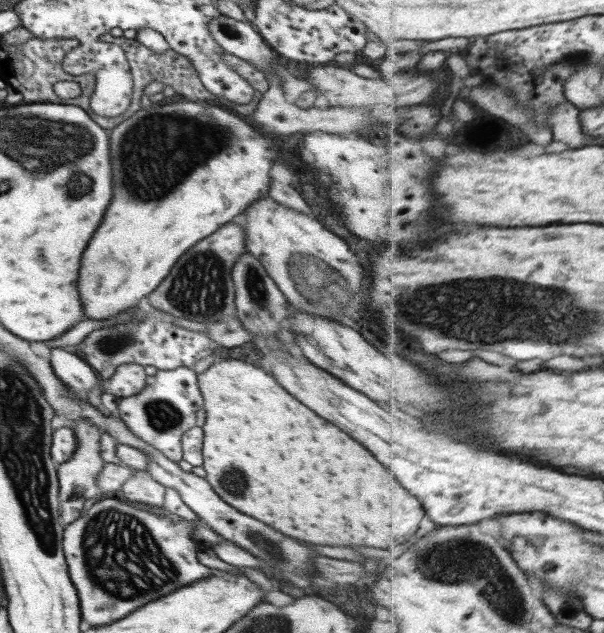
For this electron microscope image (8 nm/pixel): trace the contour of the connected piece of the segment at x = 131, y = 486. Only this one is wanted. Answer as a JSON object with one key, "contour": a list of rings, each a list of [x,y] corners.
{"contour":[[[146,470],[135,471],[120,487],[123,497],[129,502],[145,503],[151,507],[162,507],[164,485],[152,480]]]}

